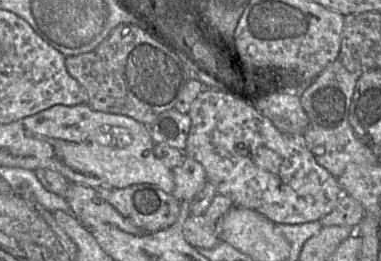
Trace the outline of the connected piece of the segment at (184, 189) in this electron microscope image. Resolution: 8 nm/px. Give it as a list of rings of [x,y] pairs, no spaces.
[[[190,157],[172,169],[175,187],[171,195],[178,201],[192,200],[208,182],[203,166]]]

